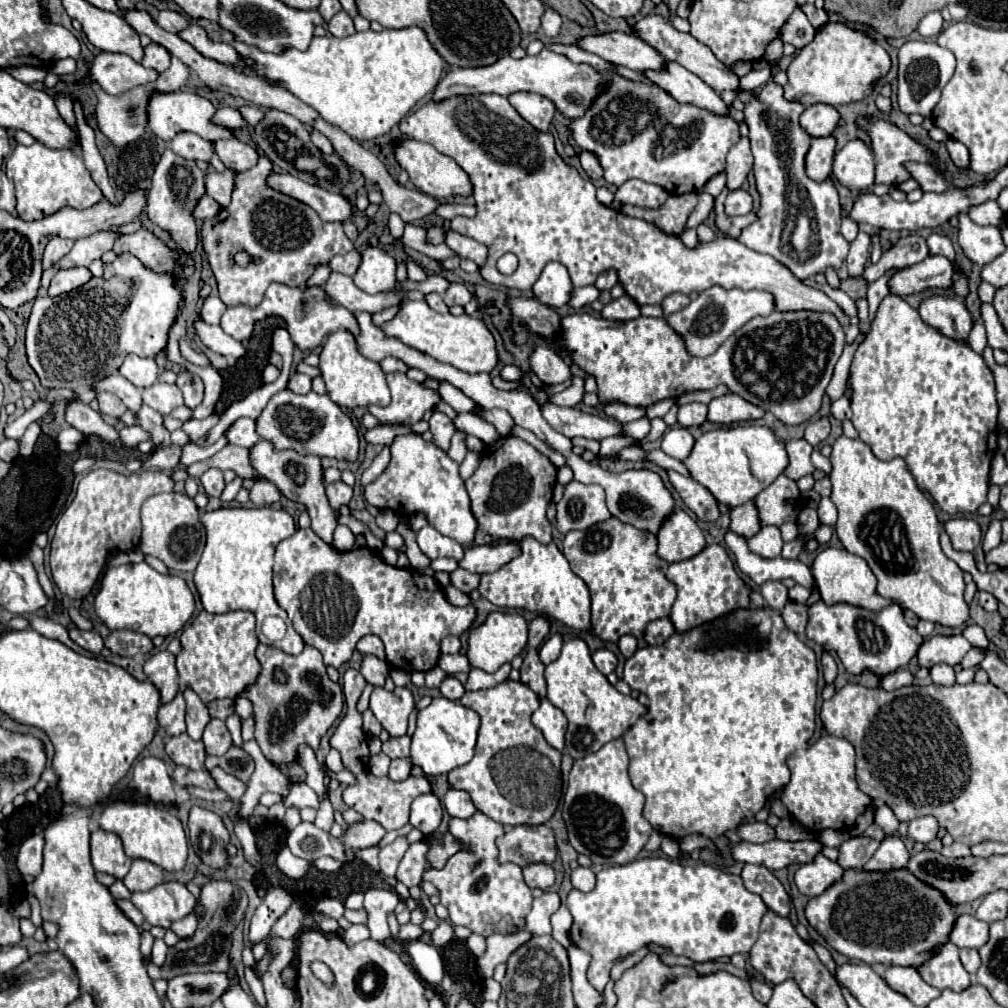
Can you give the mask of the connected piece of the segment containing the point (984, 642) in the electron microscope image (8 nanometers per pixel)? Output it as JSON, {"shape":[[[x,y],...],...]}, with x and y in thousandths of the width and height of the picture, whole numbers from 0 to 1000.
{"shape":[[[959,621],[957,625],[955,625],[955,631],[967,641],[967,643],[973,643],[973,645],[979,645],[979,641],[981,641],[981,635],[979,635],[979,631],[977,631],[977,627],[971,623],[971,621]]]}

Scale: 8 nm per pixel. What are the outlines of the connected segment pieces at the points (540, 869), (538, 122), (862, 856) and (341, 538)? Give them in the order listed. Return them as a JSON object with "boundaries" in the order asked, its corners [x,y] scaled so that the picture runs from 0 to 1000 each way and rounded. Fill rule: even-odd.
{"boundaries":[[[[533,855],[533,857],[521,859],[521,861],[519,861],[519,869],[521,869],[525,881],[543,883],[543,881],[547,881],[549,875],[551,875],[551,865],[549,865],[547,857],[541,857],[541,855]]],[[[511,91],[505,95],[505,101],[533,129],[541,131],[545,127],[551,113],[551,103],[547,103],[547,99],[541,95],[529,91]]],[[[856,829],[842,831],[840,835],[836,835],[832,839],[830,857],[838,863],[840,861],[856,861],[860,857],[860,853],[866,849],[870,839],[872,839],[872,835],[866,831],[856,831]]],[[[336,520],[336,522],[332,524],[332,530],[330,530],[330,540],[332,540],[332,544],[338,546],[338,548],[342,548],[342,546],[348,546],[348,544],[350,544],[350,538],[352,538],[350,528],[348,528],[344,522]]]]}

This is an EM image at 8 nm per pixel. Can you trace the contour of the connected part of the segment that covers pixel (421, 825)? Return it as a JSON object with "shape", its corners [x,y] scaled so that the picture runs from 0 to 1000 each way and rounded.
{"shape":[[[420,788],[408,798],[408,817],[422,829],[430,827],[439,812],[439,800],[432,788]]]}

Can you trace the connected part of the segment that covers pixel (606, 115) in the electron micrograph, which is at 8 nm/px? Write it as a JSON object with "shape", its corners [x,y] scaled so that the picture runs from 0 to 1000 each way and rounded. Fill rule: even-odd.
{"shape":[[[604,79],[604,85],[590,99],[588,107],[582,109],[578,117],[568,119],[564,129],[576,149],[584,149],[594,155],[602,183],[614,185],[626,177],[634,177],[660,187],[664,192],[695,188],[703,177],[719,169],[719,155],[735,135],[733,125],[725,115],[705,115],[695,107],[686,107],[686,103],[674,103],[654,85],[626,79]]]}

